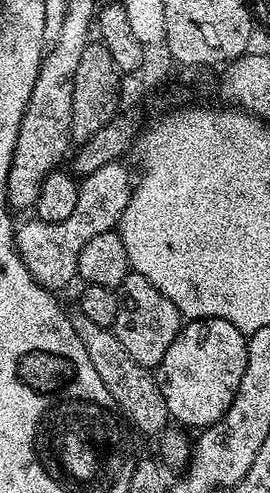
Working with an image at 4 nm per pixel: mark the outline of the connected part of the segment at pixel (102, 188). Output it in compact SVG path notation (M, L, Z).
M119 160L106 163L93 174L86 174L80 181L80 194L74 212L62 223L46 223L31 219L16 230L16 250L30 275L49 291L64 289L73 280L77 280L78 255L82 247L94 239L94 235L113 232L119 226L122 215L132 198L134 177L128 174L126 166Z

